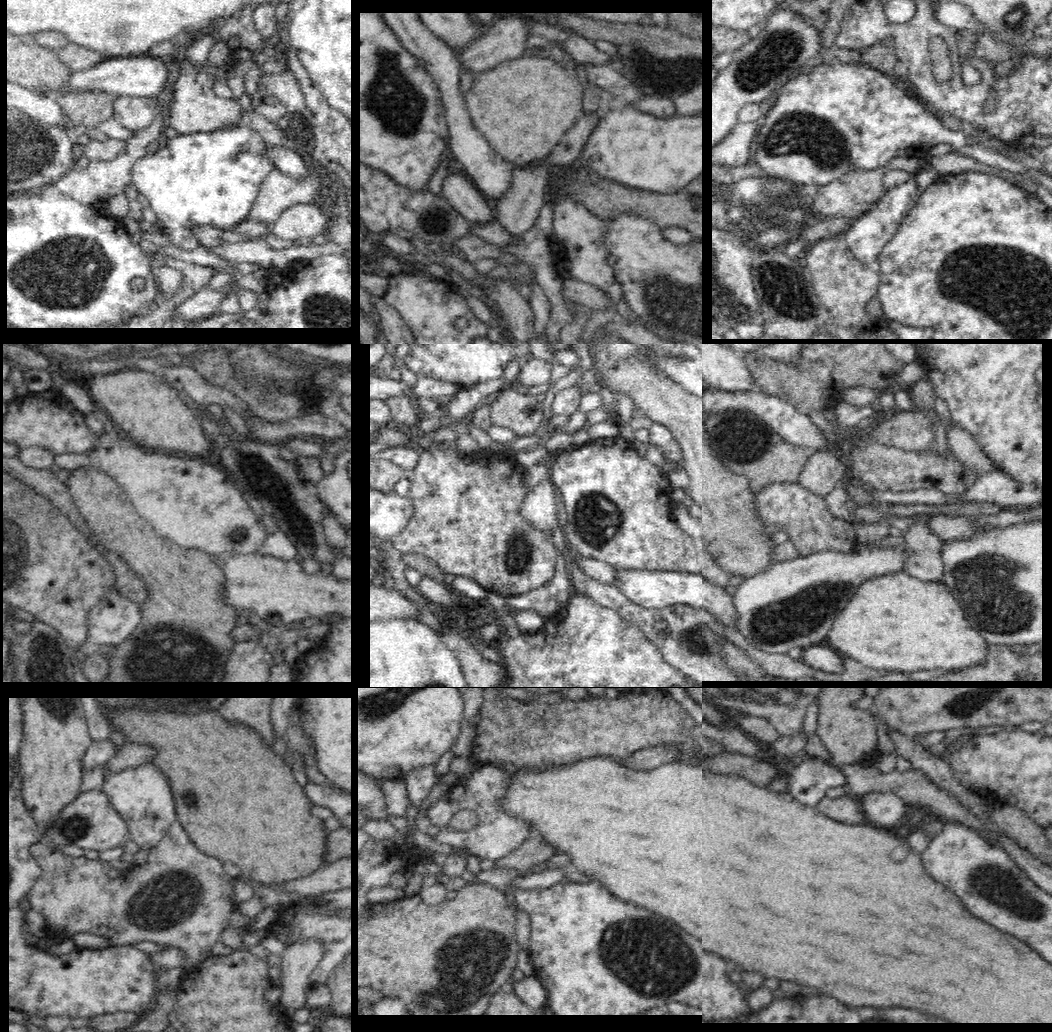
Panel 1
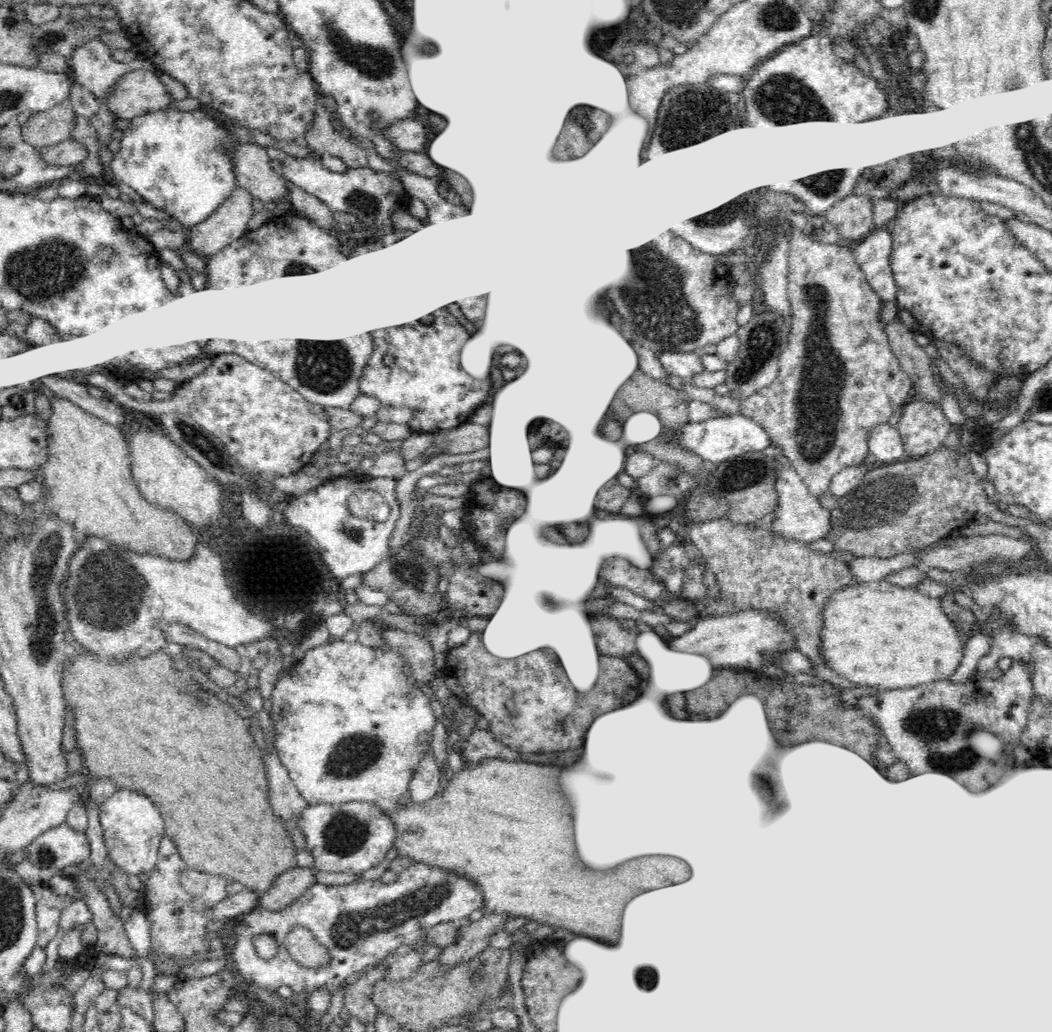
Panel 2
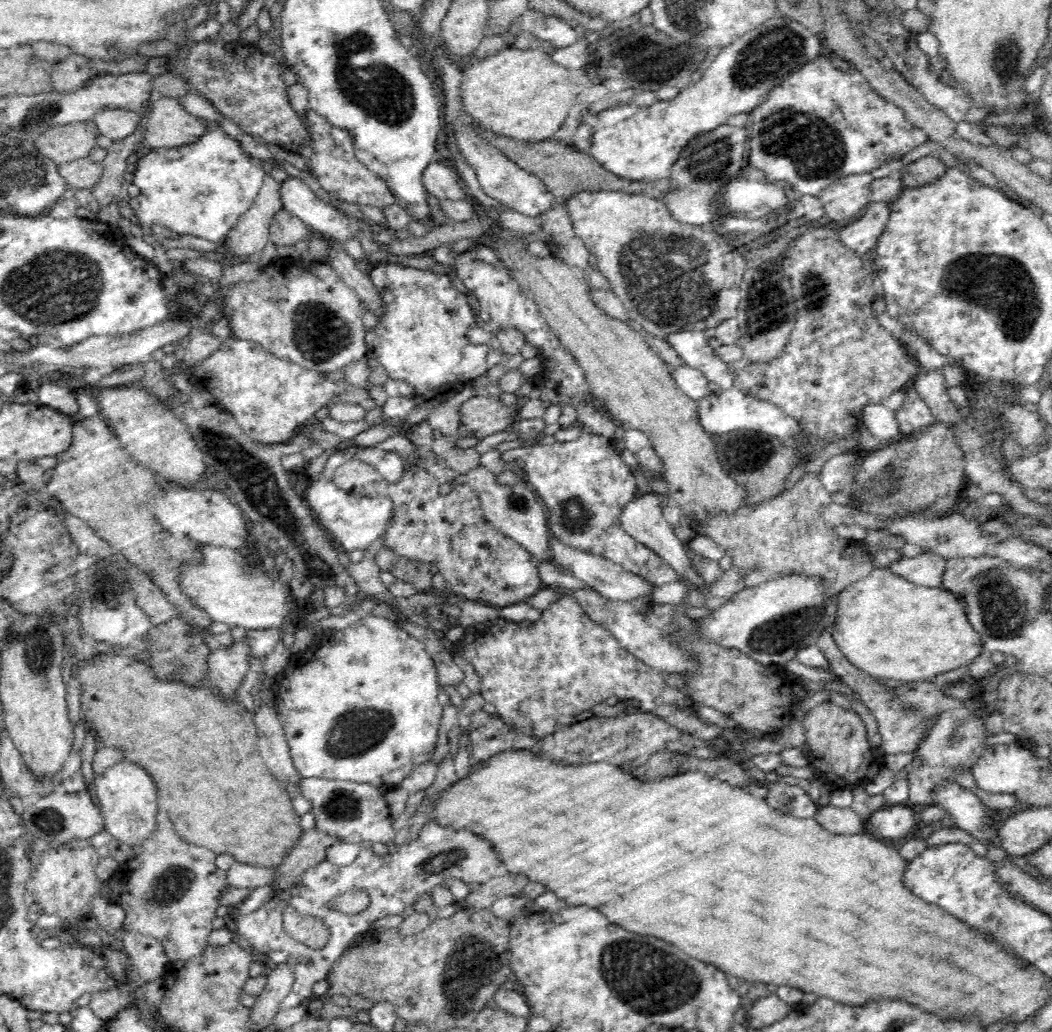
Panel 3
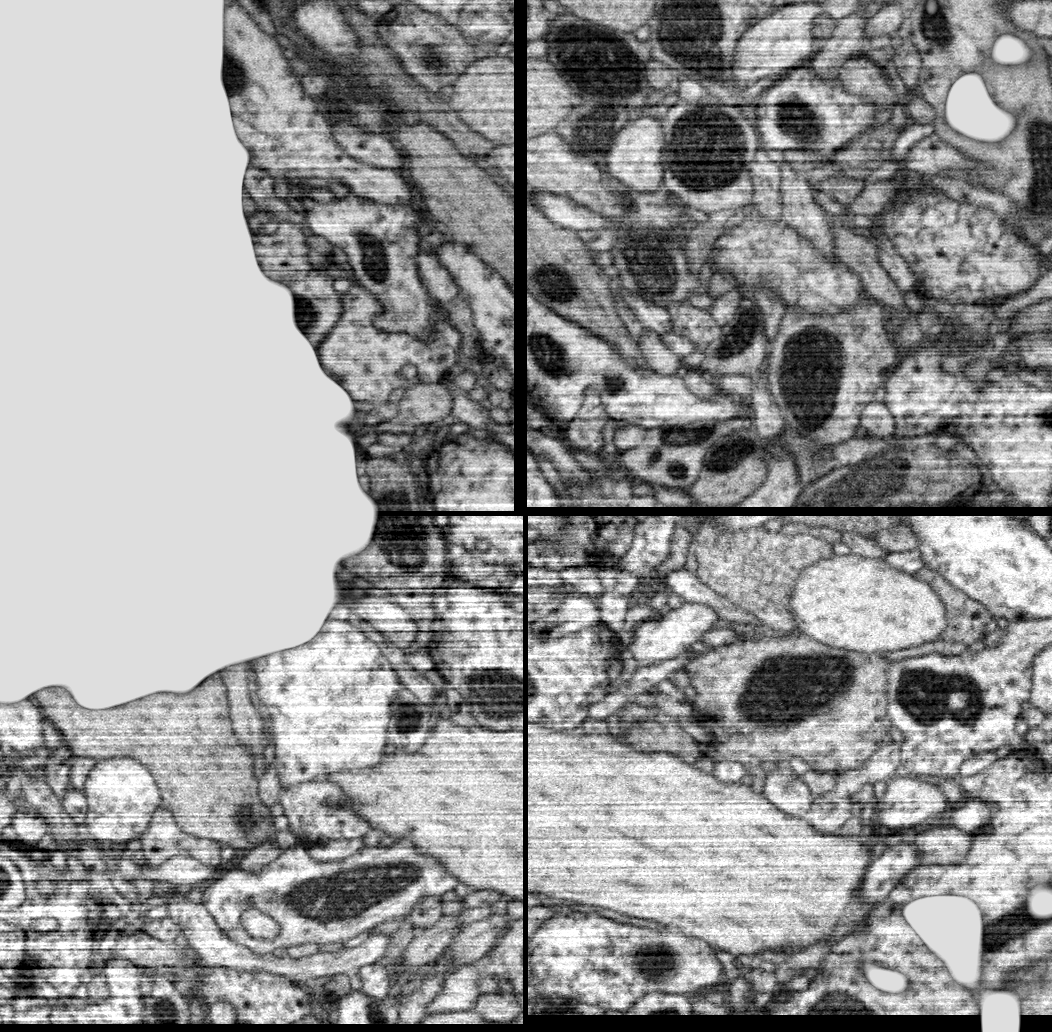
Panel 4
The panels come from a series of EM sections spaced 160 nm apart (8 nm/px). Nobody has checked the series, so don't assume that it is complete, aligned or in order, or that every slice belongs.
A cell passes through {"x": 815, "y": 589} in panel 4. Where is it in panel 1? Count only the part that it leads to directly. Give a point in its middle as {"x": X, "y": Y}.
{"x": 897, "y": 623}

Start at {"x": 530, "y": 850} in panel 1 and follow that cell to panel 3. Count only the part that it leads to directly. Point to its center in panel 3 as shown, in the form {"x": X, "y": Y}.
{"x": 486, "y": 895}

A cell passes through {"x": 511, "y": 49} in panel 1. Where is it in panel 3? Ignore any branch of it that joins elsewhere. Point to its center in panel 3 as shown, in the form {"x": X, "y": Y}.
{"x": 503, "y": 13}

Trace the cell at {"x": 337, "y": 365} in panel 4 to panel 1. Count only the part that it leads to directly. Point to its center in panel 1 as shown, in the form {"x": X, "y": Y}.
{"x": 456, "y": 352}

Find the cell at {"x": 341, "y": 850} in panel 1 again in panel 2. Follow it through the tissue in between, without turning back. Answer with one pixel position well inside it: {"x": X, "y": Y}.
{"x": 291, "y": 888}

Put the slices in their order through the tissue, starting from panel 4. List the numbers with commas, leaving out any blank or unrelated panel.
4, 2, 3, 1

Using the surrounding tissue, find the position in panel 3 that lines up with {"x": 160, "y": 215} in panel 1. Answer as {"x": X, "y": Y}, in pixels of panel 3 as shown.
{"x": 154, "y": 232}

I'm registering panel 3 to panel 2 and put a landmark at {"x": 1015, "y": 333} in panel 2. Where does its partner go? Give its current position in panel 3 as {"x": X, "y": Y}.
{"x": 1011, "y": 318}

